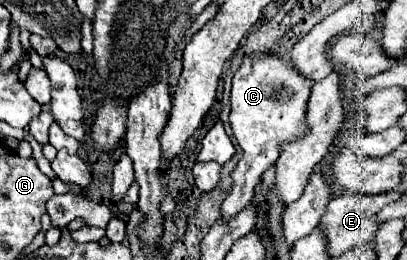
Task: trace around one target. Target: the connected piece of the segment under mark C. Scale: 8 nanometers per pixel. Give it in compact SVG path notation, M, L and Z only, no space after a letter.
M253 54L243 60L241 68L233 76L229 114L229 124L243 156L231 172L233 186L221 204L221 220L233 218L237 212L249 206L263 172L271 168L279 156L277 146L283 140L295 140L295 136L303 136L303 132L307 132L303 116L311 86L311 80L303 80L303 76L299 76L295 68L291 68L291 64L279 56Z

